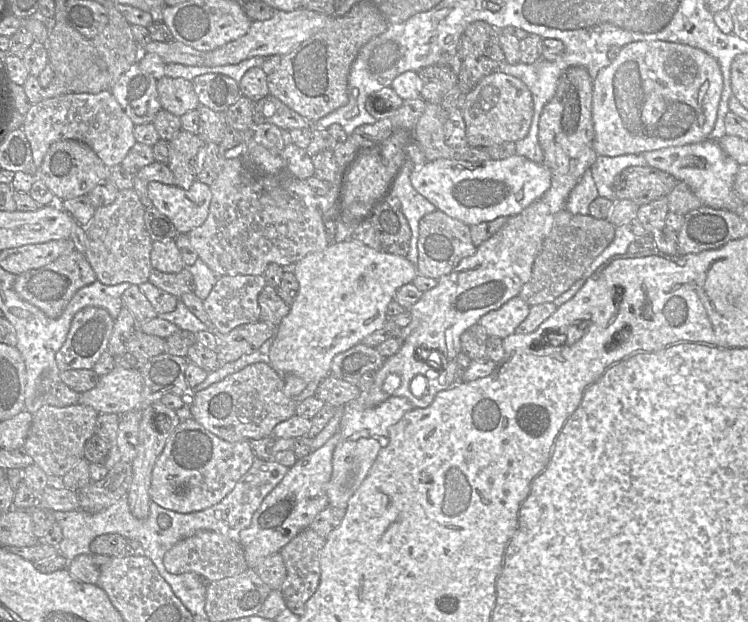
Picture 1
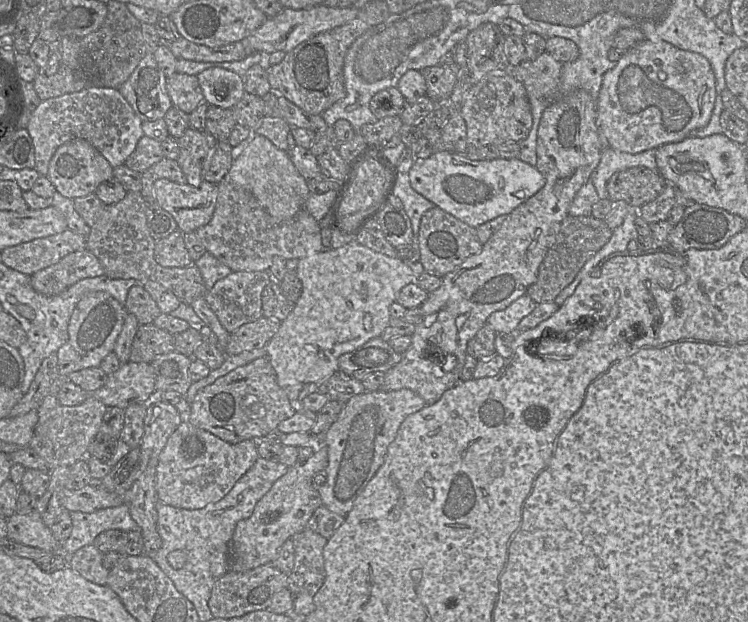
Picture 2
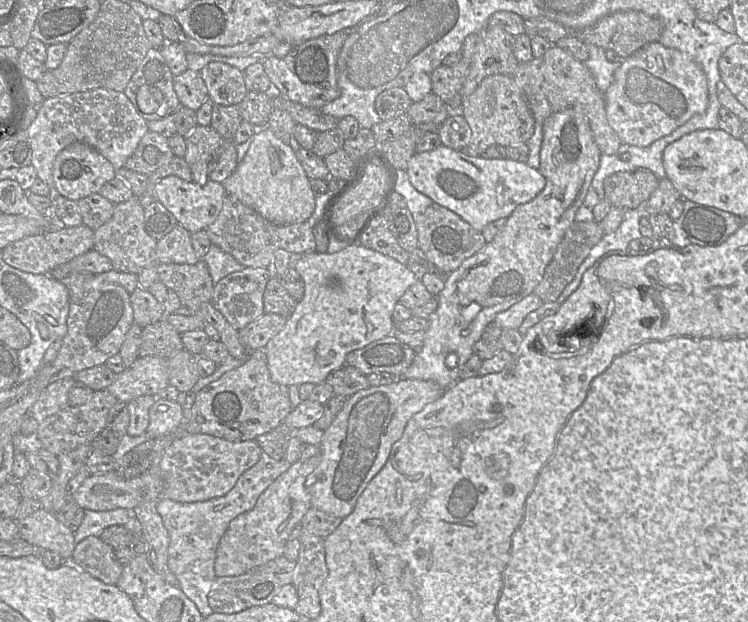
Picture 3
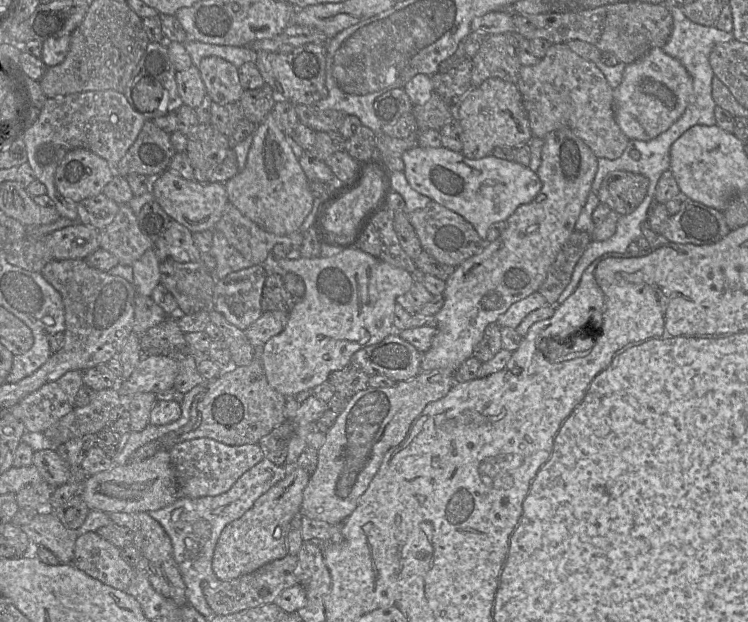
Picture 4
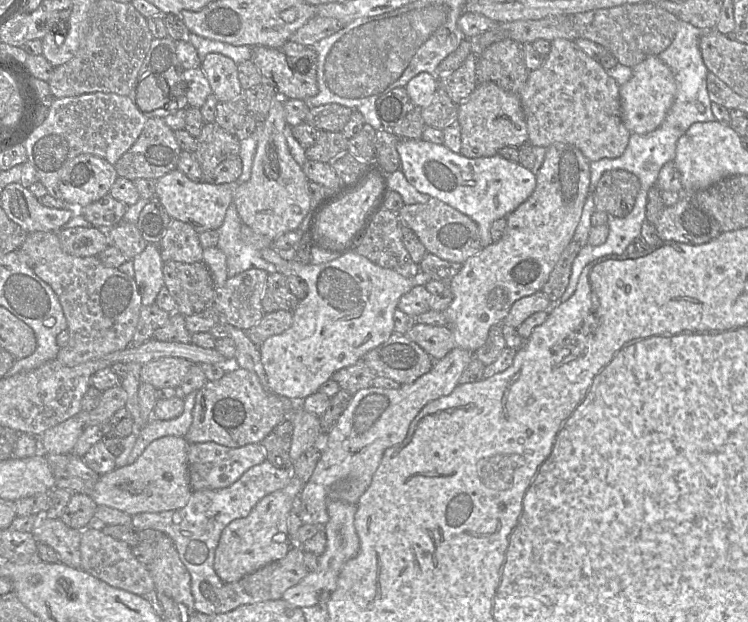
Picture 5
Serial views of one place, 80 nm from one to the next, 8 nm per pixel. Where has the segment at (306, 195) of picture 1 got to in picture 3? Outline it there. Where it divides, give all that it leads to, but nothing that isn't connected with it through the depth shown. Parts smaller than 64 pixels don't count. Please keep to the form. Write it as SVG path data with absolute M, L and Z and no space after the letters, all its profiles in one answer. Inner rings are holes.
M227 194L224 197L220 214L206 229L206 232L212 244L232 255L245 267L267 268L273 263L274 252L277 249L285 249L290 253L298 254L316 252L313 227L307 221L290 225L272 223Z

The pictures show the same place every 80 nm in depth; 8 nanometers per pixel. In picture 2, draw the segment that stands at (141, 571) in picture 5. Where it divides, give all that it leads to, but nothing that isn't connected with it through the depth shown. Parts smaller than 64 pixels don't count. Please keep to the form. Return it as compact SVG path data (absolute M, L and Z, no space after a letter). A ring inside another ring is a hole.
M93 544L86 545L68 557L68 566L88 581L106 585L109 569L103 565L103 555Z

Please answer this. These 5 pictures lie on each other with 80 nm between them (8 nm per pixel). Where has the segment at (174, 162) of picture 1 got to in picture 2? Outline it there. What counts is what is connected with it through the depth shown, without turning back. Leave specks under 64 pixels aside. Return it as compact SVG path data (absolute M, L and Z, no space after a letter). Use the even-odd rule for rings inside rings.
M188 128L177 139L180 154L177 159L186 176L187 183L199 187L204 180L208 161L213 153L217 140L205 130Z

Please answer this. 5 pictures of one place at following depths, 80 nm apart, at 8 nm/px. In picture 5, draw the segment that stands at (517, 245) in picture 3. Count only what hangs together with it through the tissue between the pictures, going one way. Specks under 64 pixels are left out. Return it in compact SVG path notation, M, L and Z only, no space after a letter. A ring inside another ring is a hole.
M554 143L546 148L544 162L536 173L536 187L530 197L506 217L507 227L501 239L468 258L449 284L453 300L445 314L456 347L474 353L486 342L490 328L502 324L515 301L541 291L562 252L573 240L589 195L589 185L590 161L577 147Z

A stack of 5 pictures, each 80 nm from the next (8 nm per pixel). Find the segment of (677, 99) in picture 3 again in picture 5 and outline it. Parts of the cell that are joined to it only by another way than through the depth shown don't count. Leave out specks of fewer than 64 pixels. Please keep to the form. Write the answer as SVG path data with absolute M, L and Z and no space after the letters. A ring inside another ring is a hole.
M650 56L632 69L630 80L619 88L621 118L631 133L644 135L662 124L674 101L677 86L672 71L658 56Z

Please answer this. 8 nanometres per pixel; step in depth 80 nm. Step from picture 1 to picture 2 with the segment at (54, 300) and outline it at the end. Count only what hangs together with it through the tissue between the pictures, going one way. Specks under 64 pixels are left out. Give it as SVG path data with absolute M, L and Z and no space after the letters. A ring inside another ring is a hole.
M84 249L70 253L56 264L34 273L30 276L30 283L35 291L54 296L79 280L101 275L104 275L104 269L100 261L89 250Z

